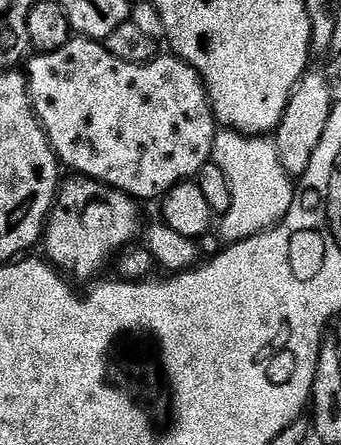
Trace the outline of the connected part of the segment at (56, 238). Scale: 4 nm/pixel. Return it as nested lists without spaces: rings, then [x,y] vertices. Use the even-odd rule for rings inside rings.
[[[69,177],[60,184],[57,199],[53,203],[48,220],[43,228],[43,248],[48,262],[58,269],[82,267],[93,275],[134,242],[142,234],[138,200],[119,189],[107,186],[94,179]]]

